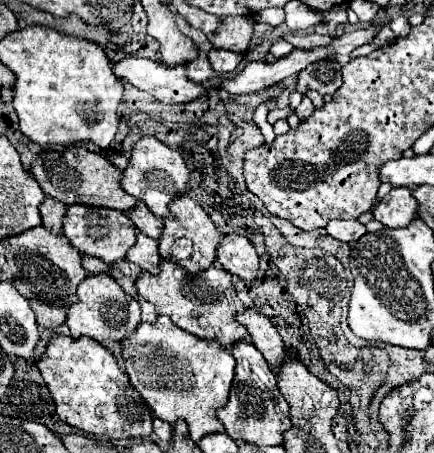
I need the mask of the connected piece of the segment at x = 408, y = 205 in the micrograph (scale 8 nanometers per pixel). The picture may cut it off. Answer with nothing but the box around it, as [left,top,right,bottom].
[373,188,417,228]

